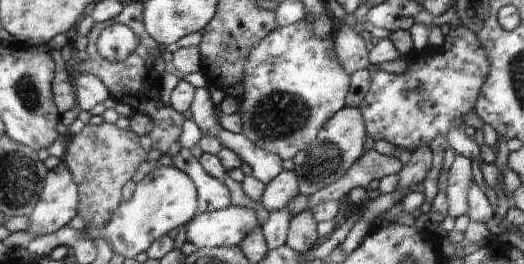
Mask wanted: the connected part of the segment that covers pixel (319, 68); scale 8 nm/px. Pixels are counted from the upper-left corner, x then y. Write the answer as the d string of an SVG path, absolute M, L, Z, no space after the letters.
M303 18L290 26L279 27L271 32L271 34L267 35L267 38L256 44L248 57L246 77L243 80L245 93L240 98L242 101L241 103L243 104L241 106L243 112L239 112L239 114L241 115L243 124L245 124L243 134L246 138L249 138L256 146L279 156L283 161L286 159L293 159L303 148L305 148L305 146L307 146L307 144L310 144L315 140L315 136L317 136L319 130L321 130L321 126L324 126L331 116L334 116L341 108L346 106L345 96L350 94L349 84L352 82L352 77L345 72L343 66L340 64L337 54L335 54L335 48L333 48L333 42L333 38L316 38L310 23L307 23Z

